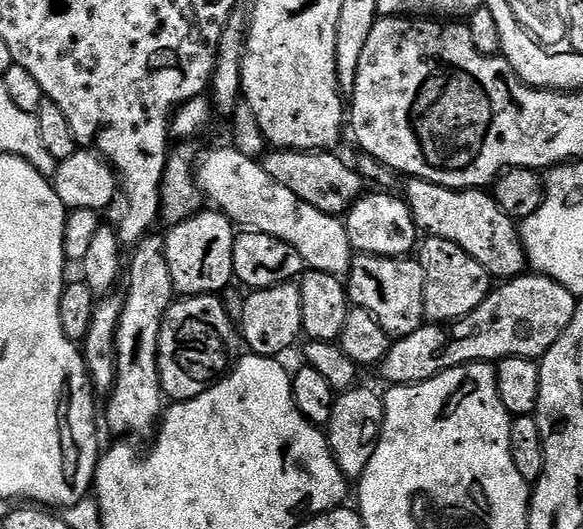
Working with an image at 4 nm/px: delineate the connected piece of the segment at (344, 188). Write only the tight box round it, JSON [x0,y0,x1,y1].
[262,149,365,215]

